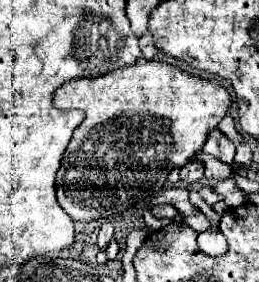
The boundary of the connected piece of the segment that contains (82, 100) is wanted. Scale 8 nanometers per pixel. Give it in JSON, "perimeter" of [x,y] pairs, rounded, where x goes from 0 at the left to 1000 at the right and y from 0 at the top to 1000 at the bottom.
{"perimeter":[[[537,216],[398,273],[259,287],[212,323],[205,372],[328,401],[251,543],[313,528],[297,585],[344,599],[228,599],[220,713],[282,784],[344,791],[452,770],[490,741],[575,741],[583,706],[629,677],[653,606],[707,592],[784,528],[792,486],[876,408],[892,337],[853,294],[737,273],[676,230]]]}

